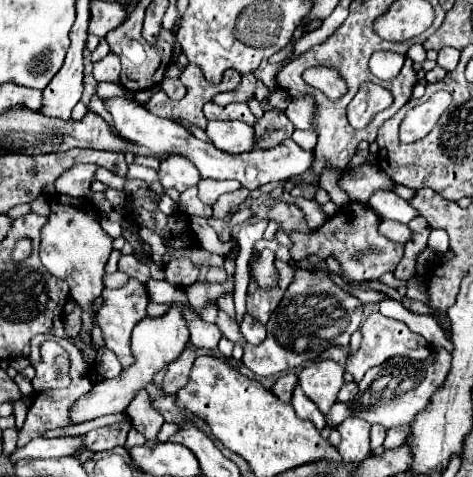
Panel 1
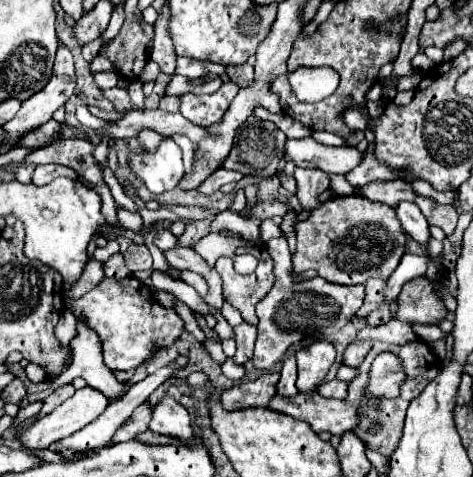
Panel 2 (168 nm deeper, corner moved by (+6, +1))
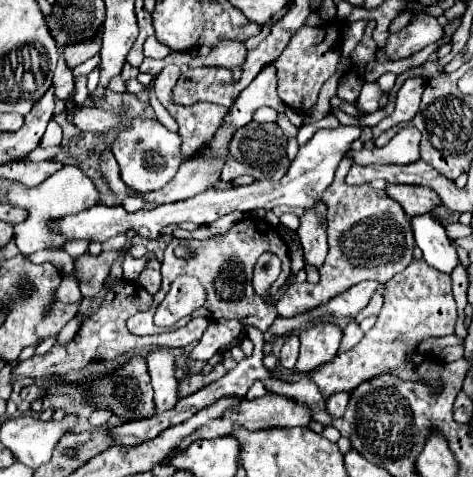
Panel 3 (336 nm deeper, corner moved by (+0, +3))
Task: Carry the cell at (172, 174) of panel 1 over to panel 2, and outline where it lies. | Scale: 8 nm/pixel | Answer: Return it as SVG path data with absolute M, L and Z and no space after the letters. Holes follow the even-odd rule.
M163 138L153 152L141 150L139 154L129 154L127 164L131 172L143 180L151 194L173 190L183 176L181 148L173 142L173 138Z

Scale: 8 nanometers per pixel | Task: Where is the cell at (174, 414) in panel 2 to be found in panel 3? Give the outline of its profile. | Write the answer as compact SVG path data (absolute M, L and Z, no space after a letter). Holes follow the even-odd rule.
M153 350L147 354L147 366L151 384L155 390L155 410L163 414L179 402L179 388L173 376L173 354L171 350Z

